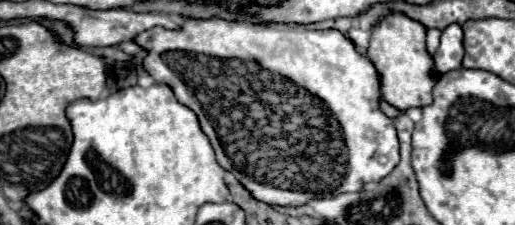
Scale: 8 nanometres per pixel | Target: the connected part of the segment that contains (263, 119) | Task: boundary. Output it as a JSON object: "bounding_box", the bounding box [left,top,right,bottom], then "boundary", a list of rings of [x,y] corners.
{"bounding_box":[135,18,399,206],"boundary":[[[189,18],[183,22],[181,30],[151,28],[141,32],[135,42],[149,50],[143,66],[155,82],[169,84],[177,100],[197,114],[201,130],[215,148],[217,162],[235,174],[253,198],[265,204],[301,206],[313,198],[359,192],[363,184],[385,178],[399,162],[399,140],[393,120],[379,108],[381,94],[377,70],[339,30],[307,30],[301,26],[259,26],[241,20],[227,22],[219,18]]]}

